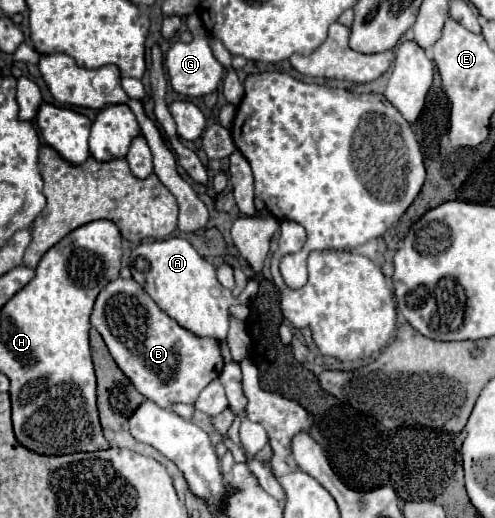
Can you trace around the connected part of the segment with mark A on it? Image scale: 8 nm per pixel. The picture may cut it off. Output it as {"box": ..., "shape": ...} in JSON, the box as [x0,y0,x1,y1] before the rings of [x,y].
{"box":[130,238,234,340],"shape":[[[166,238],[140,244],[130,254],[132,278],[154,298],[154,302],[180,326],[196,336],[214,336],[224,340],[228,334],[228,308],[234,304],[230,290],[218,278],[216,268],[208,264],[184,238]]]}

